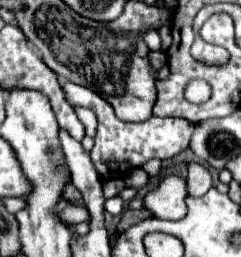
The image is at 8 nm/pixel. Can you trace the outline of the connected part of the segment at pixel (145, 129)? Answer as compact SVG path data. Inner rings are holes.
M66 82L62 86L62 90L66 94L66 100L72 106L74 104L86 106L86 108L94 110L94 114L98 118L98 130L96 130L96 136L94 136L94 148L92 148L90 156L92 156L92 162L94 162L94 166L96 166L102 180L120 178L128 170L142 168L152 158L158 158L158 160L174 158L176 154L186 150L188 144L190 144L194 124L184 120L184 118L158 118L158 116L152 116L150 120L136 122L136 124L134 122L122 122L122 120L116 118L110 104L104 98L96 96L96 92L88 90L84 86L76 86L72 82Z

